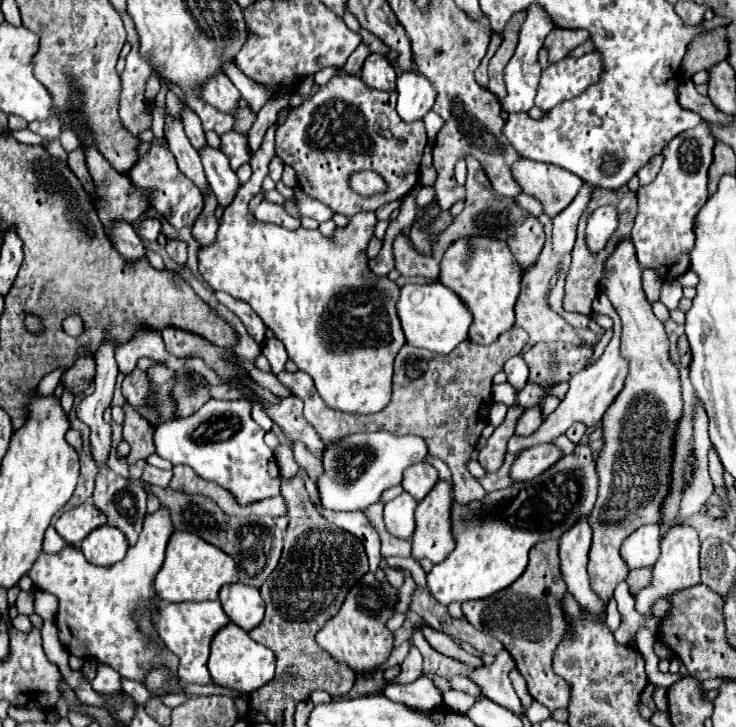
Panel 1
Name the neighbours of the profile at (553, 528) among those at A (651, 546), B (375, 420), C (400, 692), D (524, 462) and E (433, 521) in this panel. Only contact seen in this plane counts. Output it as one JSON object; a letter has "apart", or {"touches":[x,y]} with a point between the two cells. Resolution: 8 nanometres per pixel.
{"A":"apart","B":{"touches":[468,500]},"C":"apart","D":{"touches":[540,473]},"E":{"touches":[451,533]}}

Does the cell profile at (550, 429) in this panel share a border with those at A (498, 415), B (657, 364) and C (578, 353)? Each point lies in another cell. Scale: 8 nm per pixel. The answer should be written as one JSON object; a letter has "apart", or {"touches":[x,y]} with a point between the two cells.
{"A":"apart","B":{"touches":[619,349]},"C":{"touches":[577,372]}}

